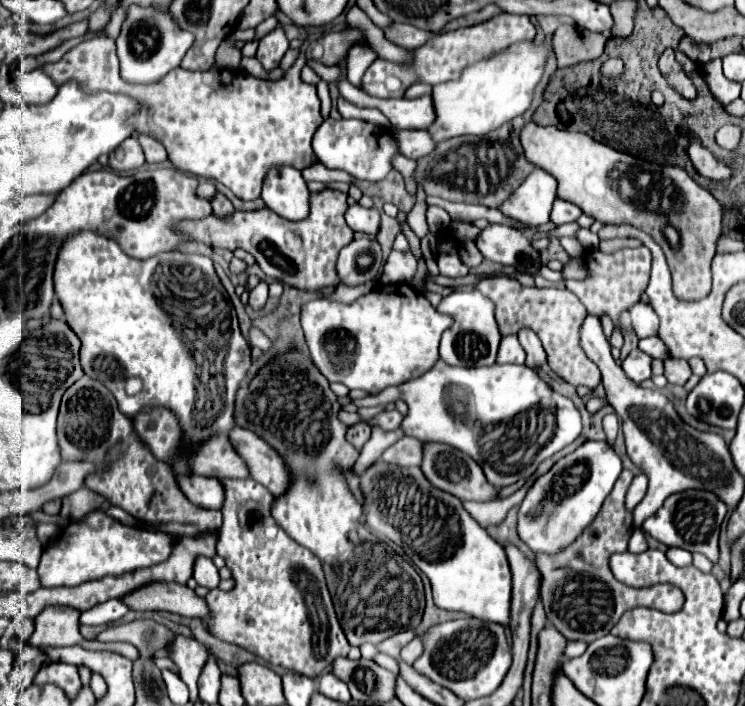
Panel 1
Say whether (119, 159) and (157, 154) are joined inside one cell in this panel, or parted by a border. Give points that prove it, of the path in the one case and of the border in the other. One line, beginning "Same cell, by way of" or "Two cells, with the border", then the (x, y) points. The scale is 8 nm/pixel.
Two cells, with the border (137, 134), (137, 139), (139, 140), (142, 150), (144, 151), (146, 163)

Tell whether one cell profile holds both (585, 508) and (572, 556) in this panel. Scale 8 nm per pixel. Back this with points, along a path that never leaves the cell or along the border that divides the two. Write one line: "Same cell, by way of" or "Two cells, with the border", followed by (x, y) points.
Two cells, with the border (536, 555), (560, 553), (561, 549), (566, 549), (570, 544), (573, 544), (594, 521), (604, 500), (607, 499), (608, 494), (613, 490), (616, 483)

